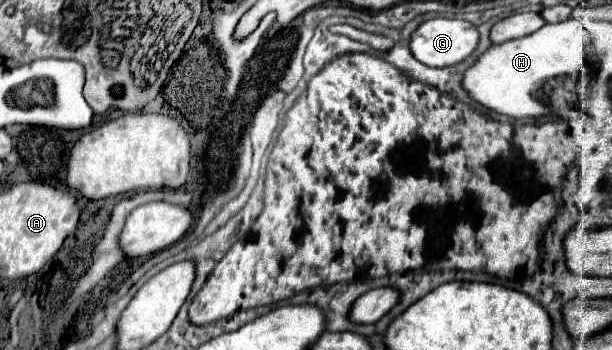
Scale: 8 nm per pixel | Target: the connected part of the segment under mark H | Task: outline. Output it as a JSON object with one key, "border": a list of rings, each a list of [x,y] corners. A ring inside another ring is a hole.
{"border":[[[579,20],[545,24],[529,36],[491,44],[489,50],[465,70],[461,86],[473,102],[509,118],[561,116],[563,110],[575,104],[579,94],[587,92],[581,78],[587,46],[589,34]]]}

